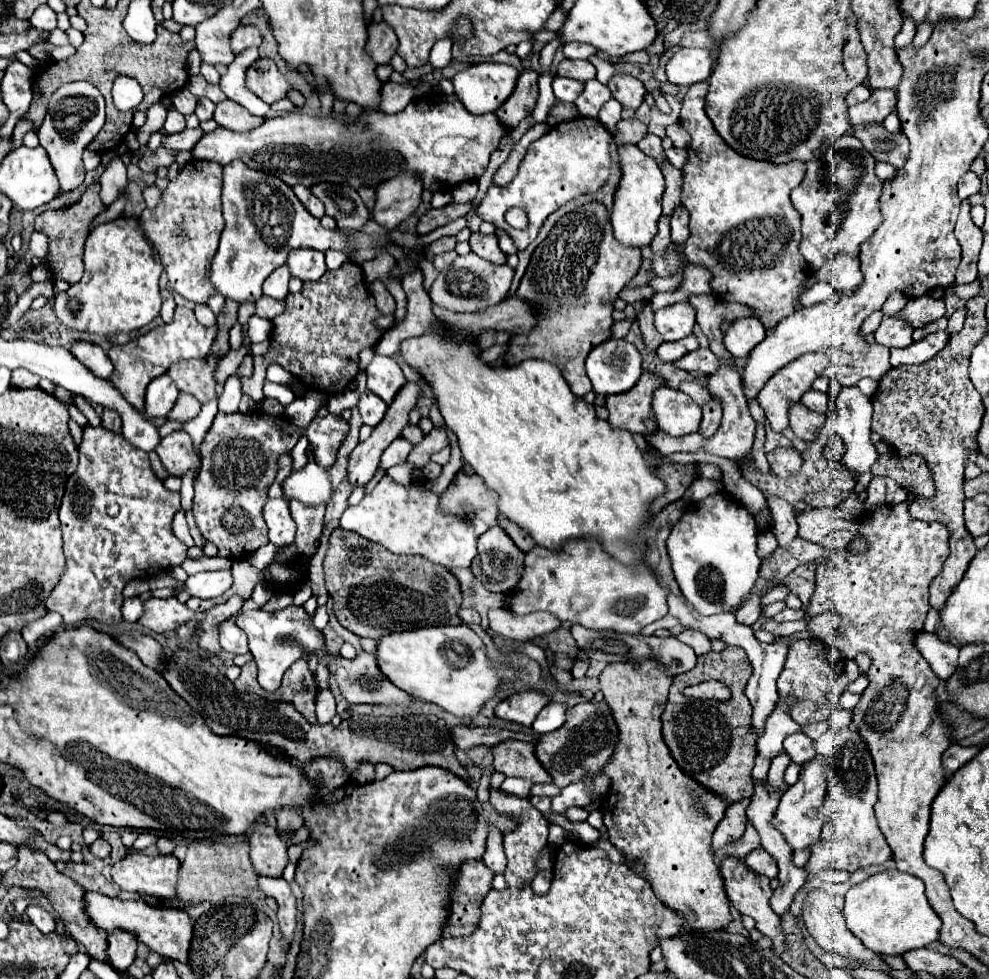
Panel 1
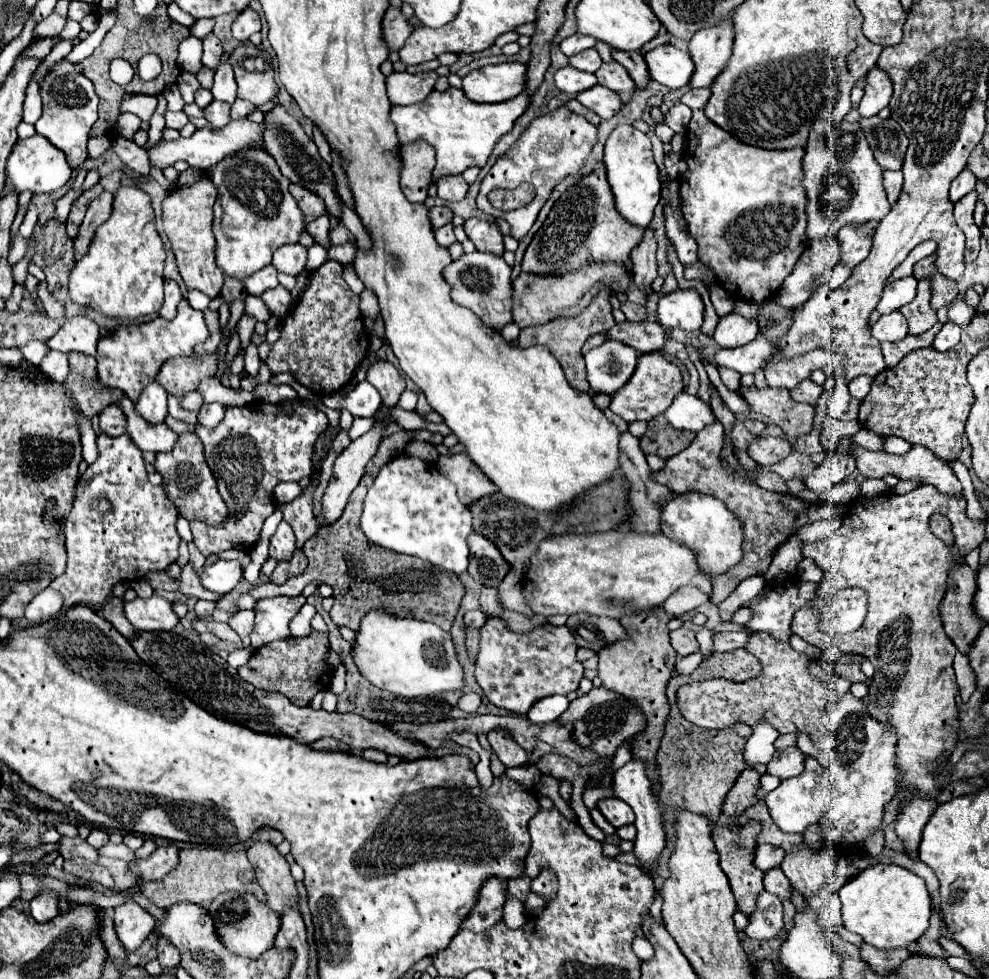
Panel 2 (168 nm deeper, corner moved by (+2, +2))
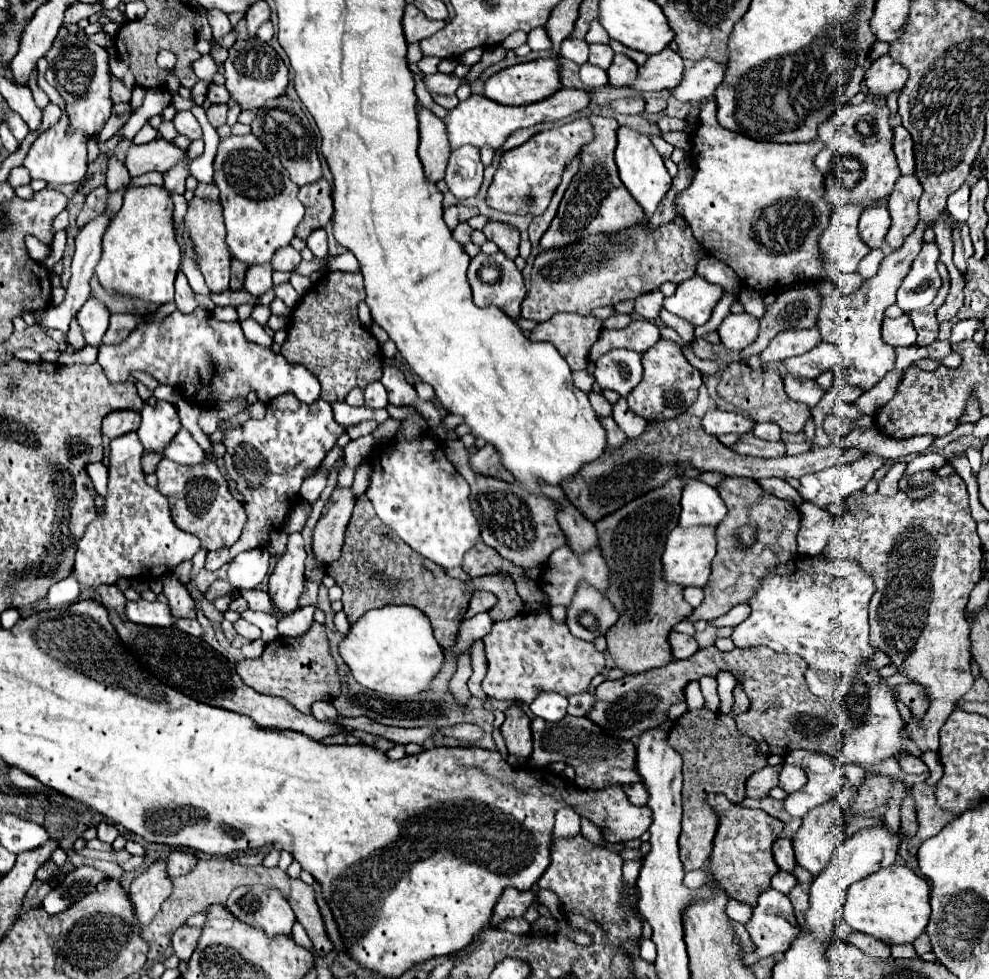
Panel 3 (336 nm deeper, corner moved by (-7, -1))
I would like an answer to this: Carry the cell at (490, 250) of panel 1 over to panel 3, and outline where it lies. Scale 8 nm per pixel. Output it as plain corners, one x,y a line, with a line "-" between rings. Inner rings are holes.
490,221
484,227
484,235
488,237
488,241
494,241
508,259
516,259
518,257
520,233
518,233
516,227
506,225
506,223
494,223
494,221

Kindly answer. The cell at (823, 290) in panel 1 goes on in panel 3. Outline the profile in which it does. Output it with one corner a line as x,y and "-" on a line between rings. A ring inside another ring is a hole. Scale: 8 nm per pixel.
876,249
876,251
870,251
858,265
858,275
862,275
864,279
870,279
872,275
876,275
880,263
884,259
884,251
882,249

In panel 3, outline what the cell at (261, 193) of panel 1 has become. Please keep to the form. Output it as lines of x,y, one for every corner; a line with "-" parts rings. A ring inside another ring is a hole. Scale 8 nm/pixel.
230,135
220,141
214,159
214,183
220,189
228,247
232,255
246,263
268,263
276,249
290,245
294,231
304,217
304,205
298,201
298,185
288,179
288,171
268,149
250,135

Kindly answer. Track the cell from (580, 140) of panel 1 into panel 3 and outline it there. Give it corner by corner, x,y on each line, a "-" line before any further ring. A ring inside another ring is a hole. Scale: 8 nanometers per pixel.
582,117
548,131
540,131
528,143
522,143
512,151
504,151
504,155
500,157
500,165
494,173
494,181
488,187
486,203
492,209
504,213
542,215
556,187
560,185
562,171
580,153
580,147
590,141
592,141
592,125
586,117

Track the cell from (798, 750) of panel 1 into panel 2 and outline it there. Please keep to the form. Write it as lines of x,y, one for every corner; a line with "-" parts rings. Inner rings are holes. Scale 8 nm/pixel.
789,746
781,750
781,754
773,756
771,764
767,766
767,774
773,774
785,780
795,774
801,774
803,766
805,766
805,754
797,746

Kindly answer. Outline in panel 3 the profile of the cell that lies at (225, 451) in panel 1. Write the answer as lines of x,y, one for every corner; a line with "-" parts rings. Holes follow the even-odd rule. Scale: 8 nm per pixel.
284,393
268,403
262,421
250,419
246,425
226,429
224,433
224,463
232,479
238,483
238,491
246,497
248,521
240,539
230,549
208,551
206,571
216,571
228,565
242,551
268,545
268,535
276,531
278,525
282,529
292,503
298,499
302,481
322,463
326,453
344,433
344,427
334,421
332,405
328,401
318,399
312,405
306,405
298,401
296,395

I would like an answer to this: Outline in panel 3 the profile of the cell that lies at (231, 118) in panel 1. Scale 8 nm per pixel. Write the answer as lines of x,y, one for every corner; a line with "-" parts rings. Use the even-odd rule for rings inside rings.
212,105
206,115
208,115
208,121
212,123
212,127
220,127
226,123
226,113
228,113
228,107
226,105

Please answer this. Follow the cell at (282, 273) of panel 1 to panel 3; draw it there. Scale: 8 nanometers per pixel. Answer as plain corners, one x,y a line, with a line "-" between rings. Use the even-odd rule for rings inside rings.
262,263
262,265
252,265
246,271
246,283
244,283
246,291
250,295
264,295
270,287
272,287
272,265
270,263

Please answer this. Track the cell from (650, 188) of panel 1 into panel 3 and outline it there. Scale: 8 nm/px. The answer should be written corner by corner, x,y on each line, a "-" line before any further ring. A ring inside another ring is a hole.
620,127
618,129
618,147
616,147
616,165
620,171
622,183
626,185
630,195
640,203
646,219
650,219
672,183
672,177
668,175
660,153
656,151
656,147
652,145
652,141
646,135
642,135
630,127

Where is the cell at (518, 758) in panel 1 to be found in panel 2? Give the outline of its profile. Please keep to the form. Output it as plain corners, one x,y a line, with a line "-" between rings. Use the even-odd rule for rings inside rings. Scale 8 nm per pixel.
493,730
493,732
487,734
487,738
489,738
489,744
491,744
493,752
497,754
497,758
499,758
507,768
529,766
529,756
527,756
527,752
525,752
519,744
515,744
515,740
513,740
509,734

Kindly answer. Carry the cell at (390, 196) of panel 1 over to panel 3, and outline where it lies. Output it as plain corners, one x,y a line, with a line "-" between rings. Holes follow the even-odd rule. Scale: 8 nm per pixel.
426,107
418,109
418,121
420,121
418,157
424,165
426,177
436,183
444,177
444,169
450,157
448,133
444,131
444,121

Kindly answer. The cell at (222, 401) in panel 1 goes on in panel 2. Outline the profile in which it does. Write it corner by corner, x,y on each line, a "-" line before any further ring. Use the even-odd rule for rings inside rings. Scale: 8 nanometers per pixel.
207,404
199,412
199,424
203,424
203,426
215,426
223,418
223,412
225,412
223,404

